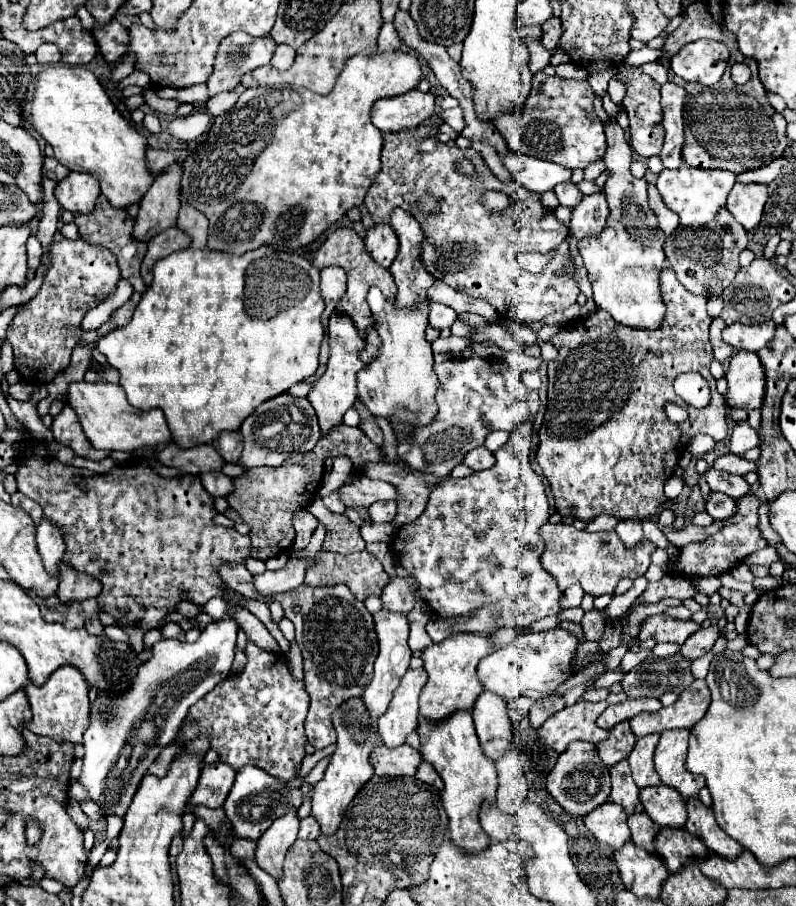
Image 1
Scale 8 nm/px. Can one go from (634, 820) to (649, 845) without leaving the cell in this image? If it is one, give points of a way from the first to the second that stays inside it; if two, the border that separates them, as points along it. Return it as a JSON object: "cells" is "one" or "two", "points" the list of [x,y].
{"cells":"one","points":[[638,836]]}

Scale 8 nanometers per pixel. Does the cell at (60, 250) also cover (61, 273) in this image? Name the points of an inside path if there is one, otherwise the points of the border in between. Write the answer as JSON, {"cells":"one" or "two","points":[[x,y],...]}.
{"cells":"one","points":[[58,262]]}

